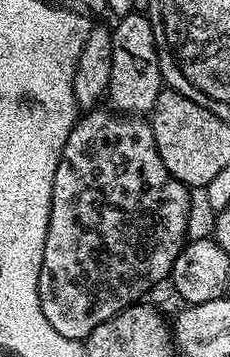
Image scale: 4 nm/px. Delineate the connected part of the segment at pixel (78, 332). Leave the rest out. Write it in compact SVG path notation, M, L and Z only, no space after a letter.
M93 109L83 116L72 128L70 137L62 149L62 157L58 161L58 173L54 173L54 189L50 201L50 221L46 229L46 247L42 249L42 273L38 273L38 301L42 305L42 313L46 313L46 321L58 329L62 337L70 337L84 341L94 331L94 327L101 325L108 318L113 318L127 307L139 304L144 294L155 283L169 278L172 266L183 249L188 231L188 195L189 188L178 181L162 165L162 157L158 157L158 149L154 145L154 133L151 122L140 117L125 117L111 110Z

